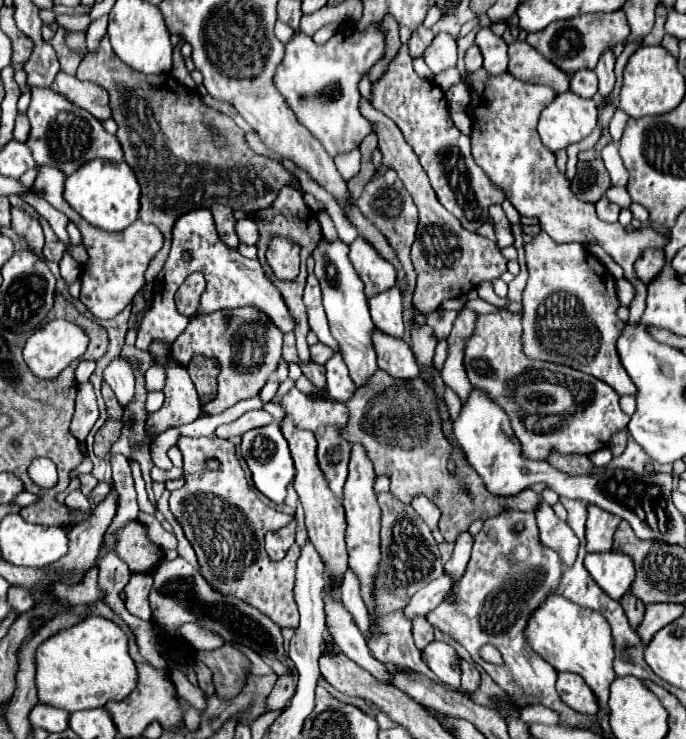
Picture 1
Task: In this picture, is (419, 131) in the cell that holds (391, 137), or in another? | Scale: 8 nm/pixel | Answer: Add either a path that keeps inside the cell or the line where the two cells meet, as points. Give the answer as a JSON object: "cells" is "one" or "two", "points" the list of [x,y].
{"cells":"two","points":[[371,103],[378,111],[387,115],[398,126],[406,143],[414,150],[419,162],[426,170],[438,201],[445,207]]}

